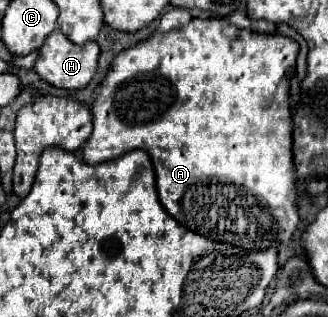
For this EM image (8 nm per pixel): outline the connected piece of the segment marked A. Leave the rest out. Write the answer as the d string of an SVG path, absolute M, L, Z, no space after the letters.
M193 18L189 24L185 24L179 30L171 30L165 34L155 34L149 40L143 40L135 44L133 48L123 50L115 56L113 68L105 78L105 86L101 84L101 94L93 102L93 134L81 148L81 158L87 164L101 164L111 158L119 158L135 148L145 150L155 168L157 176L157 194L165 210L185 228L217 240L227 242L231 246L247 248L247 250L265 250L269 246L281 246L289 244L293 232L299 224L299 212L297 212L297 196L299 186L295 178L295 164L293 164L293 112L289 102L289 82L295 76L295 58L299 54L299 44L293 38L281 36L281 34L257 34L245 28L237 28L229 24L225 18Z

